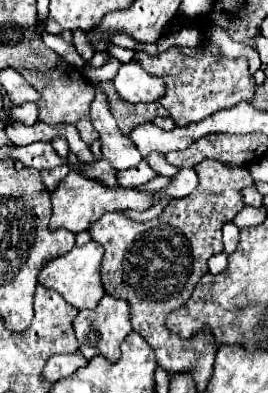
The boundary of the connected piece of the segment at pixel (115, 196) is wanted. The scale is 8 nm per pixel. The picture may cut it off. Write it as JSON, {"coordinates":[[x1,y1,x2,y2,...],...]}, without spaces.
{"coordinates":[[70,154,68,156,68,166,70,166,70,174,58,184,58,188,52,192,52,218,50,218,50,228,66,228,70,232,80,232,80,230,88,230,96,220,100,220,106,212,114,212,114,210,148,210,154,202,158,202,162,198,162,190,158,192,144,192,144,190,136,190,136,188,108,188,98,180,86,178,80,172,80,160]]}

